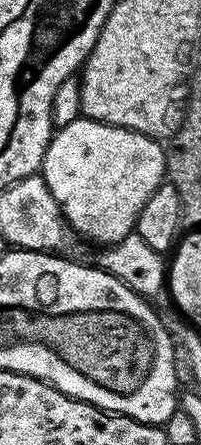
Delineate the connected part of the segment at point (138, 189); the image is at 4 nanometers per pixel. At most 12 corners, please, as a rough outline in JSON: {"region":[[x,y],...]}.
{"region":[[82,116],[41,177],[80,239],[118,243],[162,185],[156,139]]}

